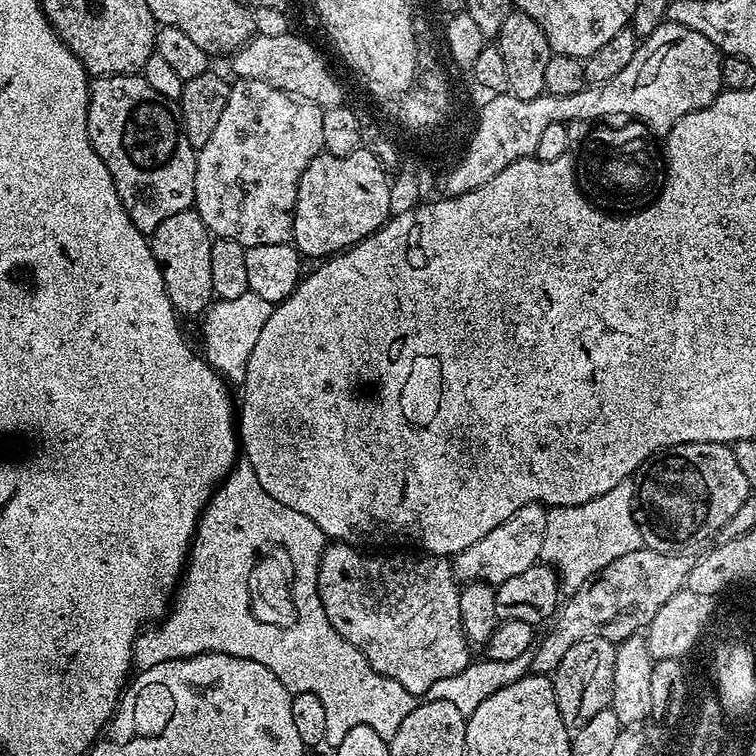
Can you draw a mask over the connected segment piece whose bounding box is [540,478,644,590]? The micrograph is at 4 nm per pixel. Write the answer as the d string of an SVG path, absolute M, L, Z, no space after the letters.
M629 478L590 502L565 508L548 508L546 539L542 541L540 560L556 569L556 575L565 589L584 587L593 576L610 566L614 558L622 558L622 554L630 554L630 550L644 547L644 539L636 524L635 498L636 480Z

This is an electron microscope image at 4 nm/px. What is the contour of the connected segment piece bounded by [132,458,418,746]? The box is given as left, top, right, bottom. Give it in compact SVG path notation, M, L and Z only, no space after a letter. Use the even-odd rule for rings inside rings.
M237 459L196 523L192 547L188 550L188 559L166 615L158 626L145 627L137 636L132 647L133 661L145 669L158 666L158 662L217 652L262 662L262 666L266 666L288 692L309 692L326 706L326 740L329 745L340 744L354 726L368 726L383 740L392 740L406 714L416 708L417 697L409 696L398 682L379 676L368 665L363 652L346 642L346 638L330 626L330 618L326 618L318 594L318 566L325 547L324 532L318 530L306 514L298 514L298 510L274 502L274 498L258 486L250 462Z

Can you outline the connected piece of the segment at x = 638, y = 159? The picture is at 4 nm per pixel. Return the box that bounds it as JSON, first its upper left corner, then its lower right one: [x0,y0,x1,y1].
[575,128,666,212]

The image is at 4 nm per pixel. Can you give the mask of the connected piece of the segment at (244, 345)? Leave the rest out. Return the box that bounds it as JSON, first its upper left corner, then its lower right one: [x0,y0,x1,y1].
[202,291,273,385]

